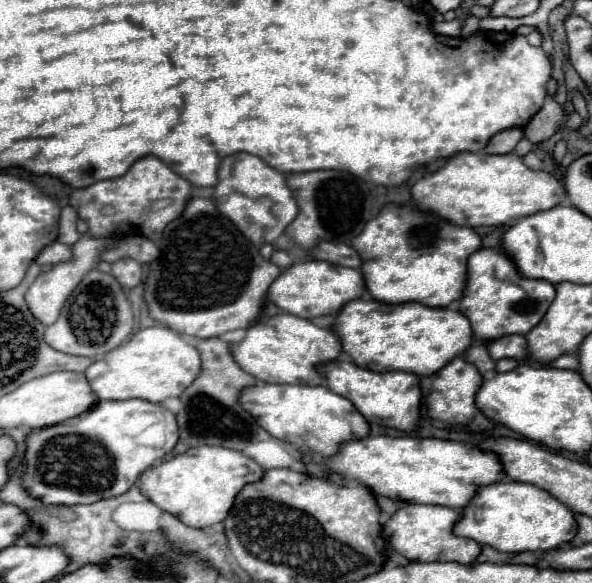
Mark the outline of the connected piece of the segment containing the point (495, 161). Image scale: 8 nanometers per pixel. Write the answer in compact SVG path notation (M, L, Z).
M460 152L440 170L420 178L412 186L412 202L424 212L436 212L456 226L500 226L516 218L550 210L564 200L564 188L548 172L534 172L516 154L490 156L484 152Z

